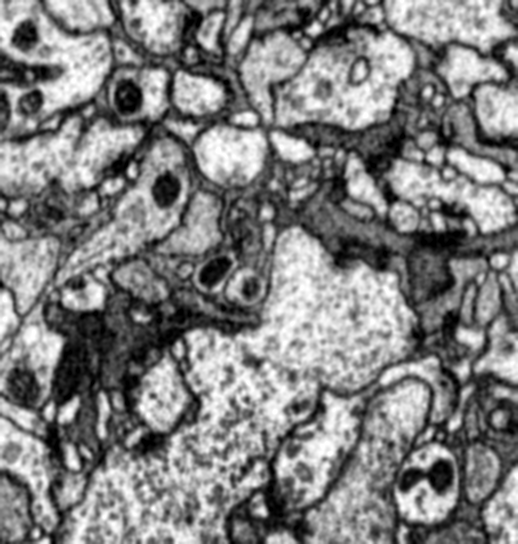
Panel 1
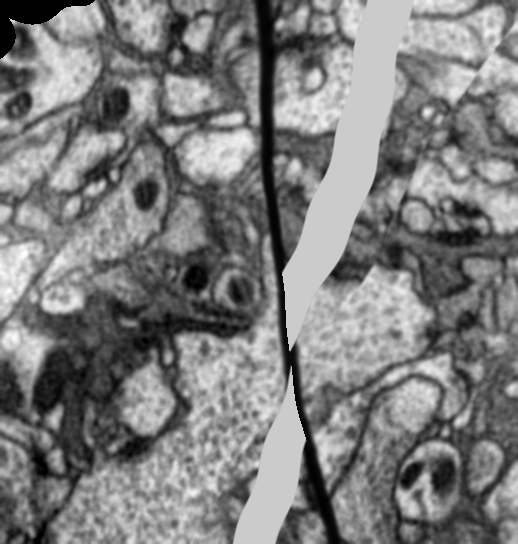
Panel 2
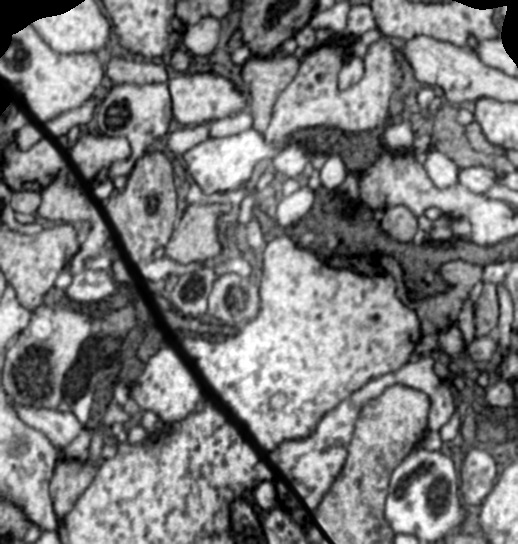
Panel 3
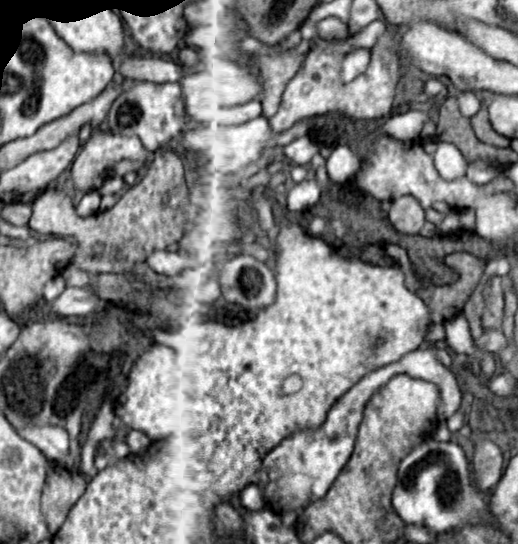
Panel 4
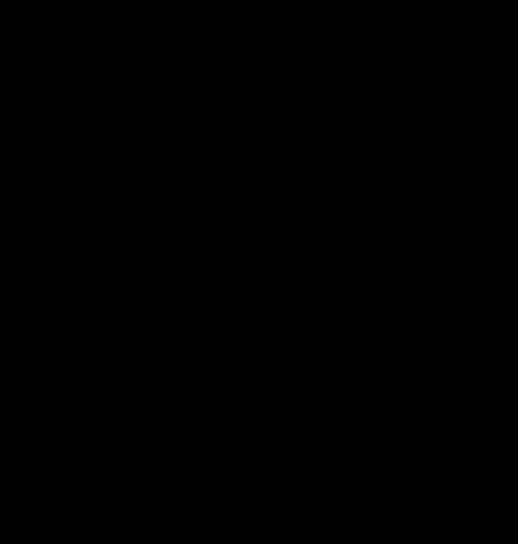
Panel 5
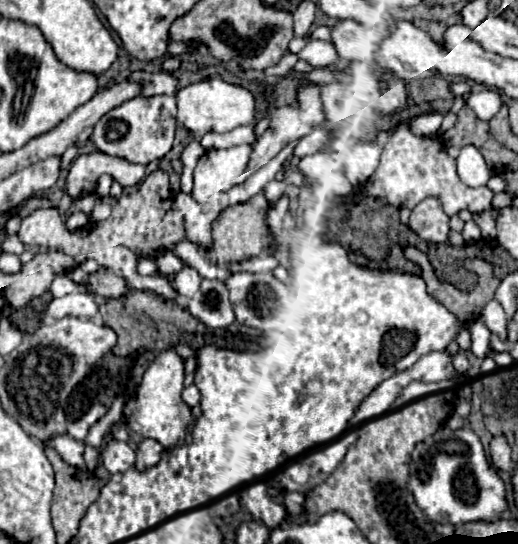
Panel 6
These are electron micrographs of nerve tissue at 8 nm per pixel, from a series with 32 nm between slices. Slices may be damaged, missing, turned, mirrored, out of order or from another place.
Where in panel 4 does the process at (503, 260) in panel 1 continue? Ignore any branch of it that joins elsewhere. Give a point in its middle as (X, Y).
(496, 266)

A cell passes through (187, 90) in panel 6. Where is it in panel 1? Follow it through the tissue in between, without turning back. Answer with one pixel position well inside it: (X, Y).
(194, 96)

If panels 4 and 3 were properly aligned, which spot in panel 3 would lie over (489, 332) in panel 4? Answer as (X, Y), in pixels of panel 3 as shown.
(485, 341)

